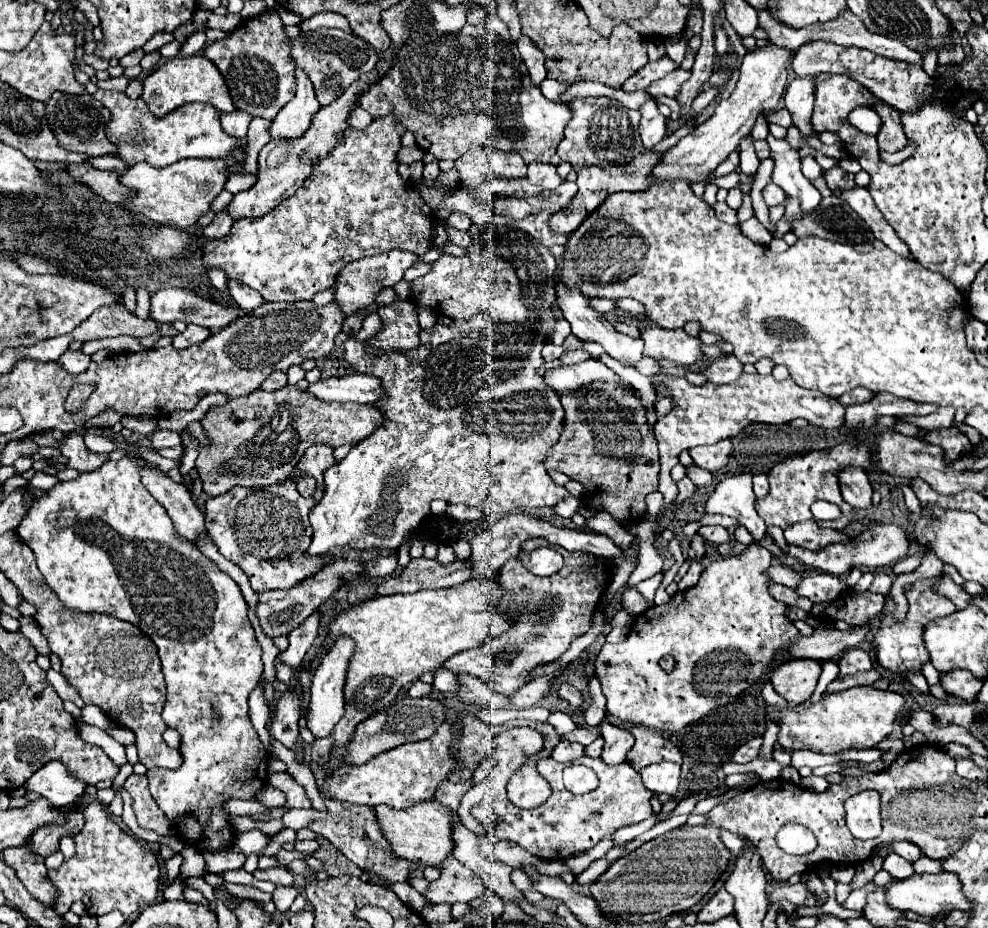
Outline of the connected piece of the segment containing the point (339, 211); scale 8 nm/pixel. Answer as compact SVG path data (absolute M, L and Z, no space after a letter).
M395 115L373 119L371 125L361 131L347 129L337 147L319 159L311 175L291 197L287 197L275 211L269 211L259 219L237 219L227 237L205 241L201 237L189 237L173 227L131 227L131 231L135 233L137 243L141 243L149 255L163 263L177 263L177 257L187 249L189 241L195 241L199 251L205 247L203 255L195 251L195 257L199 257L205 267L221 267L229 279L239 279L241 283L259 291L265 301L291 303L311 299L315 293L331 287L331 279L335 277L335 271L343 267L343 263L351 263L365 255L387 253L391 249L423 255L433 247L433 211L423 203L419 191L415 191L415 187L403 181L397 173L399 165L395 153L401 149L403 131L405 127L395 119Z

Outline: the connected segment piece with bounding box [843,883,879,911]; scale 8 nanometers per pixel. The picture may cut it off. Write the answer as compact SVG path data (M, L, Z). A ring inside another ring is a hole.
M869 883L867 887L849 893L849 897L847 897L847 901L843 903L843 907L845 907L845 909L857 909L857 911L861 911L861 909L863 909L863 901L865 901L867 891L873 891L873 889L879 889L879 887L873 885L873 883Z

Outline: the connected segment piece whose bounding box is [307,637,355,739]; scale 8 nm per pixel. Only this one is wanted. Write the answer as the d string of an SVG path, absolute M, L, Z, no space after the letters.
M339 639L331 647L331 651L321 659L317 673L313 677L311 685L311 699L309 699L309 715L307 715L307 729L313 733L315 739L323 739L331 735L335 723L343 717L343 683L345 683L345 673L347 673L347 663L349 657L353 655L353 639Z

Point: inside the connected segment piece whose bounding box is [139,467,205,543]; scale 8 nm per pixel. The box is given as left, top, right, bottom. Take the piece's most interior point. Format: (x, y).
(188, 520)

